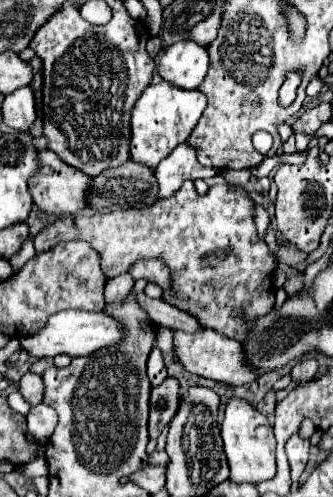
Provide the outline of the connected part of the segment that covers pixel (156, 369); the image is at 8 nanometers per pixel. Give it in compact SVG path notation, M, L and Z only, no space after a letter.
M154 346L148 356L148 376L152 384L160 384L160 380L166 378L166 366L162 362L162 352Z

